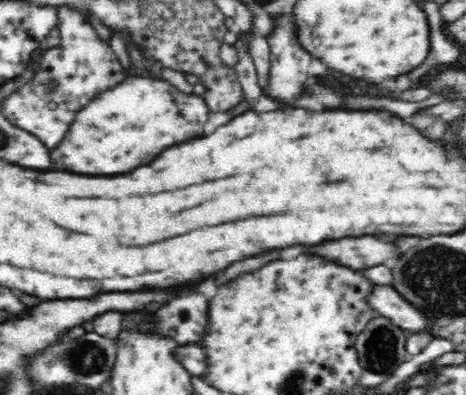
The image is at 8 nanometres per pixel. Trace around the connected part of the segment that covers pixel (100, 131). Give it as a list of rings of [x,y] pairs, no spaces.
[[[134,71],[127,72],[125,78],[88,105],[81,109],[81,115],[77,115],[69,135],[65,135],[65,143],[53,149],[51,169],[69,169],[73,173],[87,175],[115,175],[131,171],[141,163],[149,163],[149,159],[159,155],[163,149],[191,139],[193,135],[203,135],[203,127],[209,121],[210,112],[202,91],[198,95],[183,93],[167,80]]]

